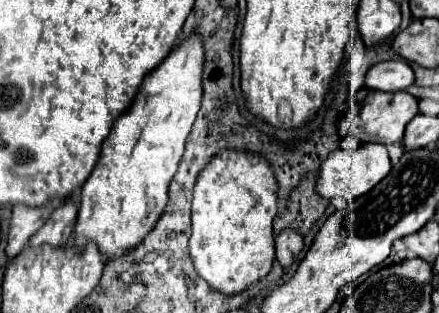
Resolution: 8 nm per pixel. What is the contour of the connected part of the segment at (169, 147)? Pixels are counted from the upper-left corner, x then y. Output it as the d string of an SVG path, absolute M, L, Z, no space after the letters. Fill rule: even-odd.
M191 35L179 43L169 57L145 77L137 99L127 109L127 115L119 117L103 143L101 157L81 187L81 205L75 223L75 247L81 251L89 241L99 247L105 263L109 259L119 259L143 243L147 233L161 219L169 203L169 183L177 173L179 161L183 157L183 145L197 117L201 103L201 69L203 69L203 45L197 35Z

